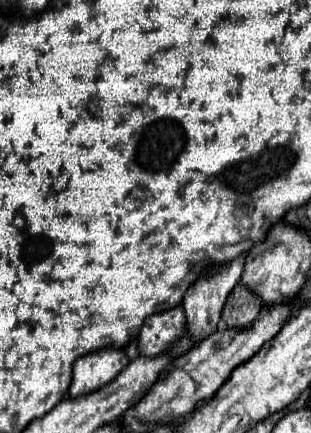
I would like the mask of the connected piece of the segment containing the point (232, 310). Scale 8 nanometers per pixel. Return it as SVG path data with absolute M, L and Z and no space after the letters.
M237 283L231 295L227 297L221 319L229 327L245 327L257 319L259 311L261 311L261 301L257 301L257 297L253 297L253 293L245 289L245 285Z

